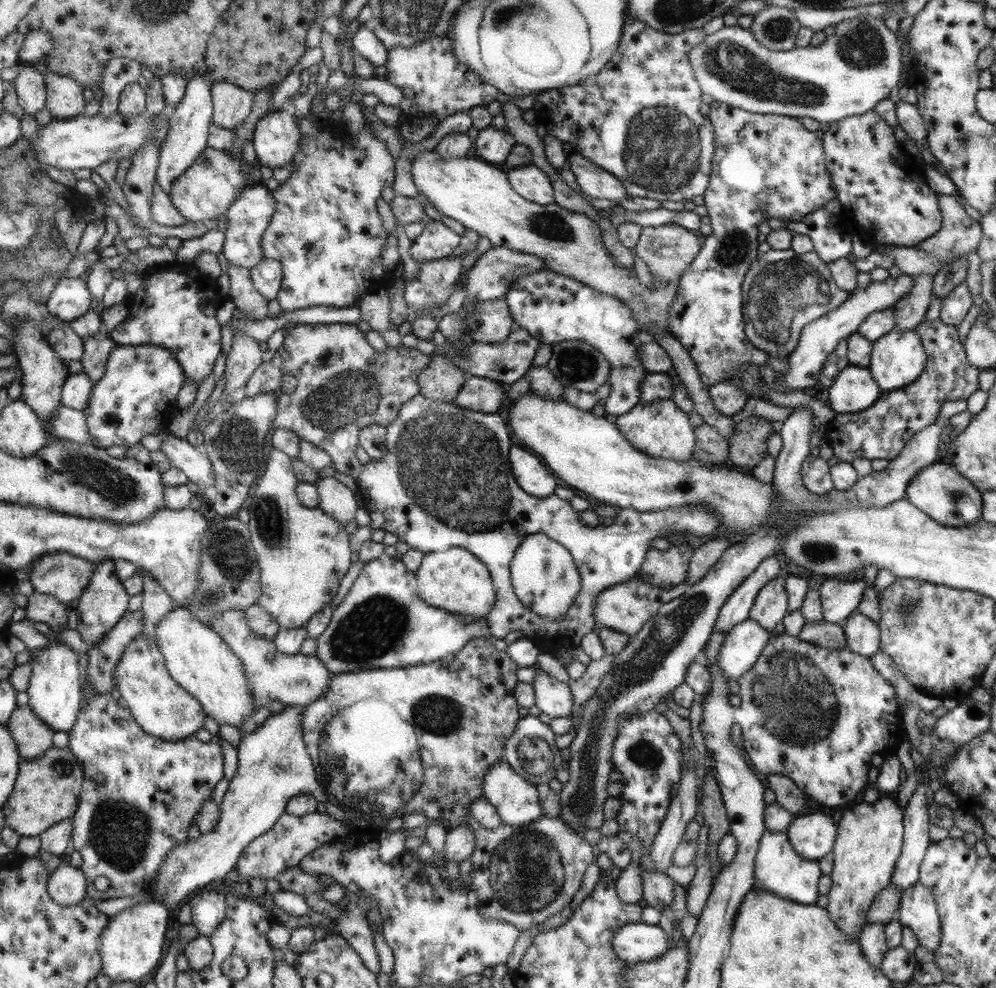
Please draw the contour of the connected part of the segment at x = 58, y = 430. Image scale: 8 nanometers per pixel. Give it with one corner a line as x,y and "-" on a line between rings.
63,405
53,415
53,419
49,421
49,427
46,430
55,434
55,437
59,439
81,444
94,444
93,438
89,434
87,420
83,411
77,411

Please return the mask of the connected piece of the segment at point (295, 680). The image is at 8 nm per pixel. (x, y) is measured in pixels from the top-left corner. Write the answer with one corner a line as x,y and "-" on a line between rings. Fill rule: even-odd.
239,607
230,608
211,619
208,625
221,635
229,648
243,661
248,685
258,708
268,706
275,700
286,706
306,707
328,691
333,673
325,667
324,661
319,660
317,655
307,656
299,652
289,655
279,652
273,639
263,638
252,629
245,610

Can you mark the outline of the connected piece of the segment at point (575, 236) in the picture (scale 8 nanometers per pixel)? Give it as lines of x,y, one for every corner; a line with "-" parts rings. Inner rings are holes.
434,148
430,151
423,151
414,158
411,163
411,174
419,199
425,198
439,214
457,220
459,224
466,229
473,230
479,236
485,236
492,247
502,246
515,252
526,252
531,256
536,256
542,260
547,270
572,278
601,294
614,296
632,313
633,320
636,320
636,327
640,331
645,331
650,324
667,329
670,306
678,294
678,281
662,281
652,276
653,287
647,289
639,283
633,268
622,267
614,261
614,258
606,251
599,225
587,215
567,210
556,203
538,205
525,200
509,184
508,176
505,176
501,170
493,168
491,163
485,164
485,162
479,162
479,159
467,157
442,160
434,152

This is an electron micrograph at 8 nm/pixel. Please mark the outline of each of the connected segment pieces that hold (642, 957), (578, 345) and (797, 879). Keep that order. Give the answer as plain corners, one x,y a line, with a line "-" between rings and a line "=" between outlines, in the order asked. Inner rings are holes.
641,921
624,924
612,940
613,953
630,966
635,963
655,959
667,950
667,936
657,925
649,925
=
580,340
553,342
545,367
561,386
590,394
608,382
610,376
608,360
595,347
=
764,832
755,858
755,890
763,890
795,904
815,905
817,898
818,861
805,860
793,848
784,832

